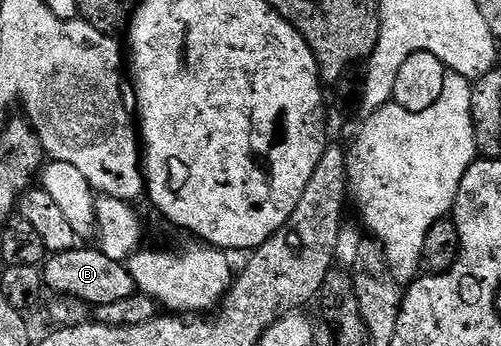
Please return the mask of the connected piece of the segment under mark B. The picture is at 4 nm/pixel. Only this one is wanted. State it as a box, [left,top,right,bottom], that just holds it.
[42,247,137,307]

